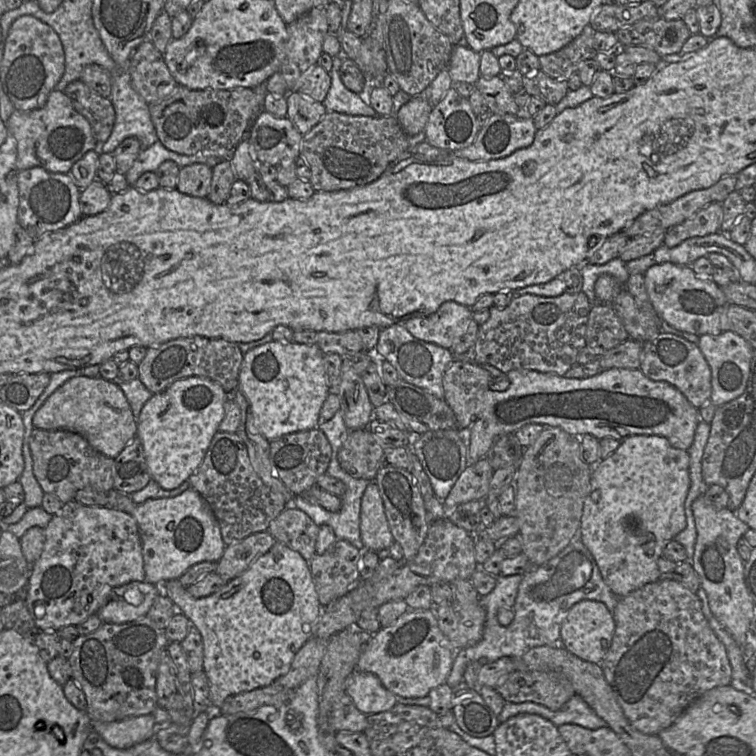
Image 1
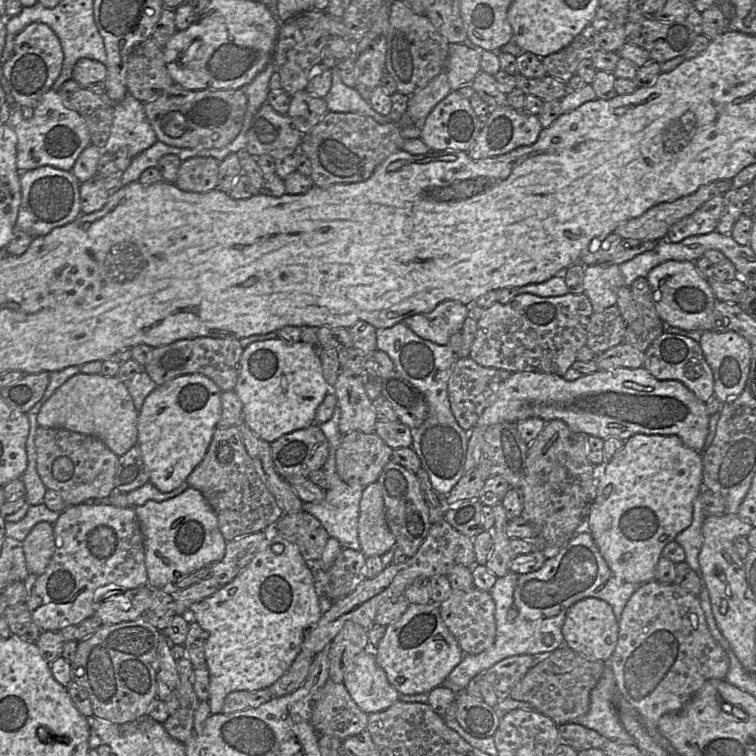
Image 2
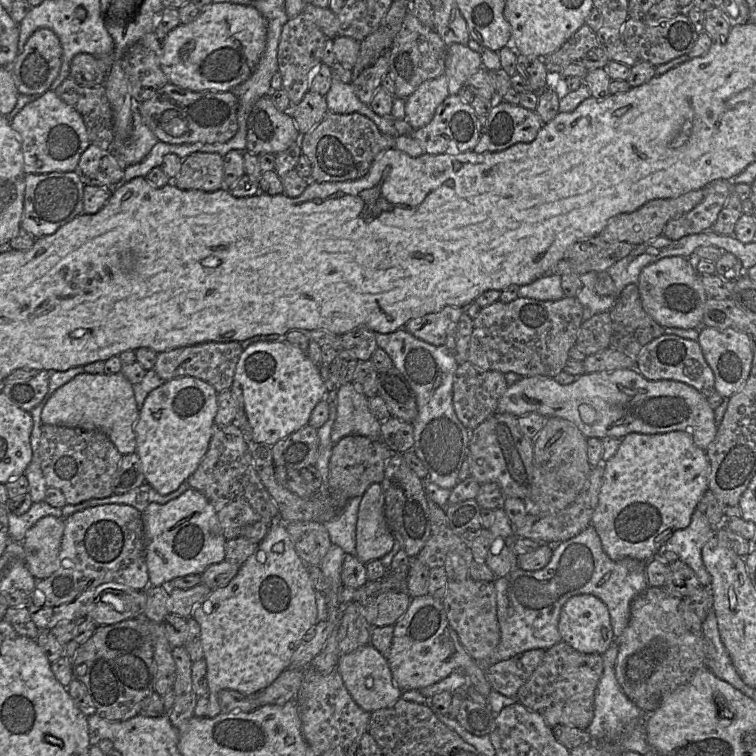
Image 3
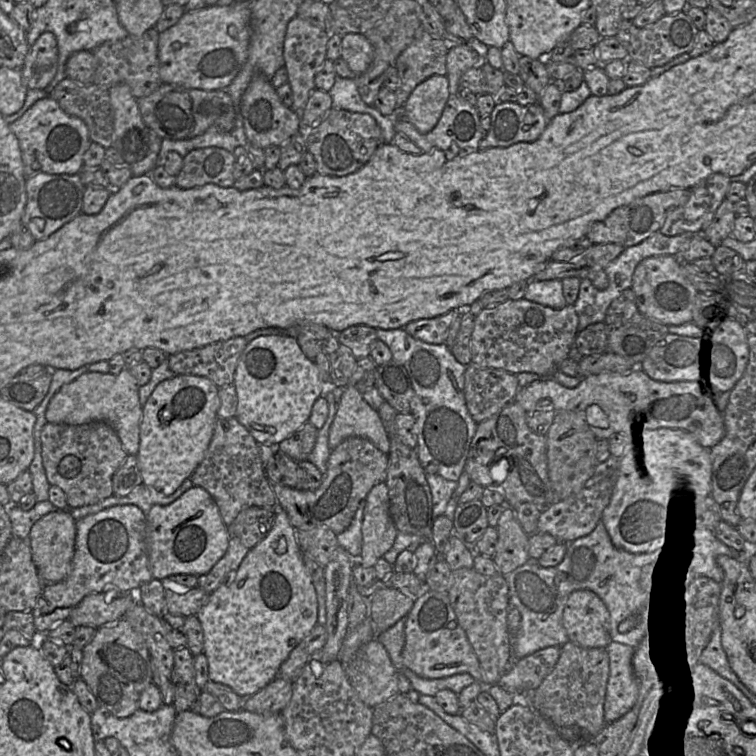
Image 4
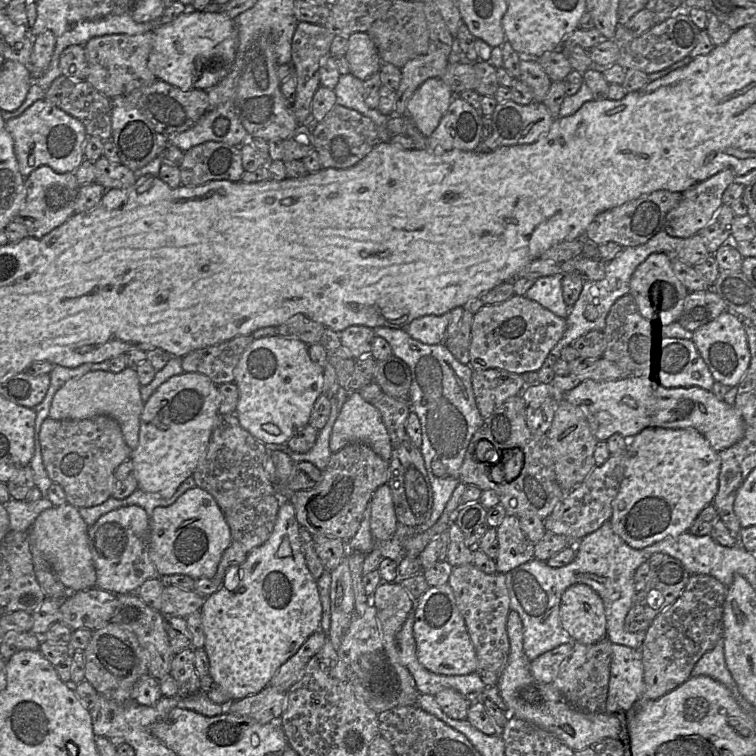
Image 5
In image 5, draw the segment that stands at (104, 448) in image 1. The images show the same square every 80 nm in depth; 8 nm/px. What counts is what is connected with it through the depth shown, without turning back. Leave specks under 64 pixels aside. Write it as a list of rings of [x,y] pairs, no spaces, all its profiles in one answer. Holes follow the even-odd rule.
[[[127,366],[119,373],[95,370],[89,371],[81,377],[70,379],[55,393],[49,410],[49,418],[80,420],[96,415],[112,417],[119,423],[124,440],[133,451],[138,445],[143,407],[141,384],[137,372],[134,368]]]

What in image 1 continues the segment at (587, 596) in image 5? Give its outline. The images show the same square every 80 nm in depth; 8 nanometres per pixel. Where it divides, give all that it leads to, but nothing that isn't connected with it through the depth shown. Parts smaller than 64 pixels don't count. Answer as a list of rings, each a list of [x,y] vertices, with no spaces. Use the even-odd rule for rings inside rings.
[[[582,600],[573,605],[563,619],[559,645],[582,661],[600,666],[611,646],[614,630],[612,613],[603,603]]]

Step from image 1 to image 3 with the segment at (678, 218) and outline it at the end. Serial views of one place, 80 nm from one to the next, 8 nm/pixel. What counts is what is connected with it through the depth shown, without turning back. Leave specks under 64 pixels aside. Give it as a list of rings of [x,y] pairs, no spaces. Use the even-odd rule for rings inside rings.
[[[704,189],[693,190],[675,198],[654,199],[631,213],[621,213],[613,217],[597,236],[606,243],[628,242],[635,245],[662,235],[668,221],[675,219],[696,207],[704,198]]]

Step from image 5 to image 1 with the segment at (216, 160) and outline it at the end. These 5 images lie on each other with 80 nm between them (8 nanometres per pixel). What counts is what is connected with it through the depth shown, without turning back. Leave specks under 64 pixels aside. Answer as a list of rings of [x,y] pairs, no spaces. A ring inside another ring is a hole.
[[[195,163],[180,169],[176,189],[184,194],[207,198],[212,180],[212,168]]]

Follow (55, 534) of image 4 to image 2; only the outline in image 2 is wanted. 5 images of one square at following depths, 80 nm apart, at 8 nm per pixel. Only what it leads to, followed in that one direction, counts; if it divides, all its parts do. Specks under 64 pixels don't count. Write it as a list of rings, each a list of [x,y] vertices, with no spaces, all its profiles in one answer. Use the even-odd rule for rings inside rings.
[[[37,523],[22,542],[26,564],[31,575],[45,572],[55,551],[53,524]]]

